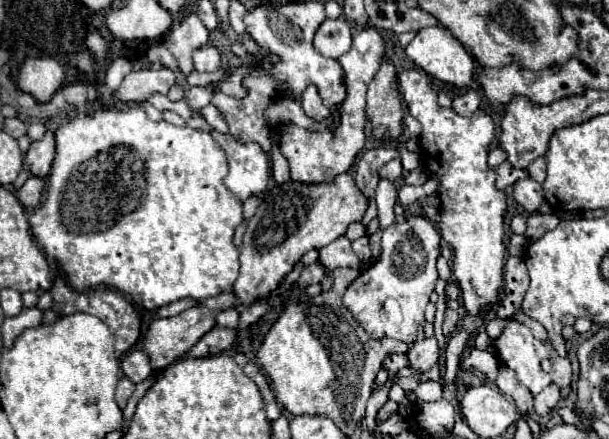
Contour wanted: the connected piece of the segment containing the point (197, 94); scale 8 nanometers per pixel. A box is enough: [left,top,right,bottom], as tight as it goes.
[186,86,212,110]

